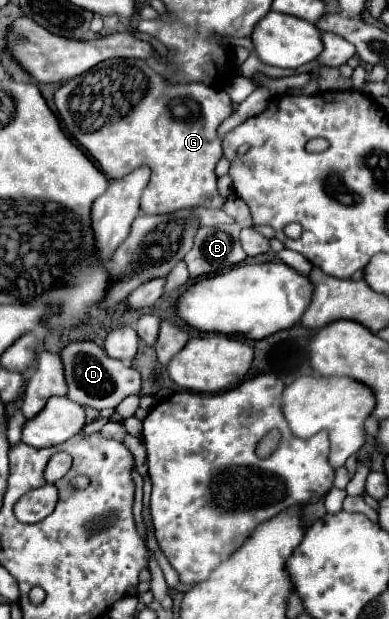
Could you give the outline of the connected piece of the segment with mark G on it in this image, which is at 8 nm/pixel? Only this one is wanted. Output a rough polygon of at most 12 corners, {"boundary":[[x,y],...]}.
{"boundary":[[109,59],[55,105],[143,213],[219,209],[225,91]]}

